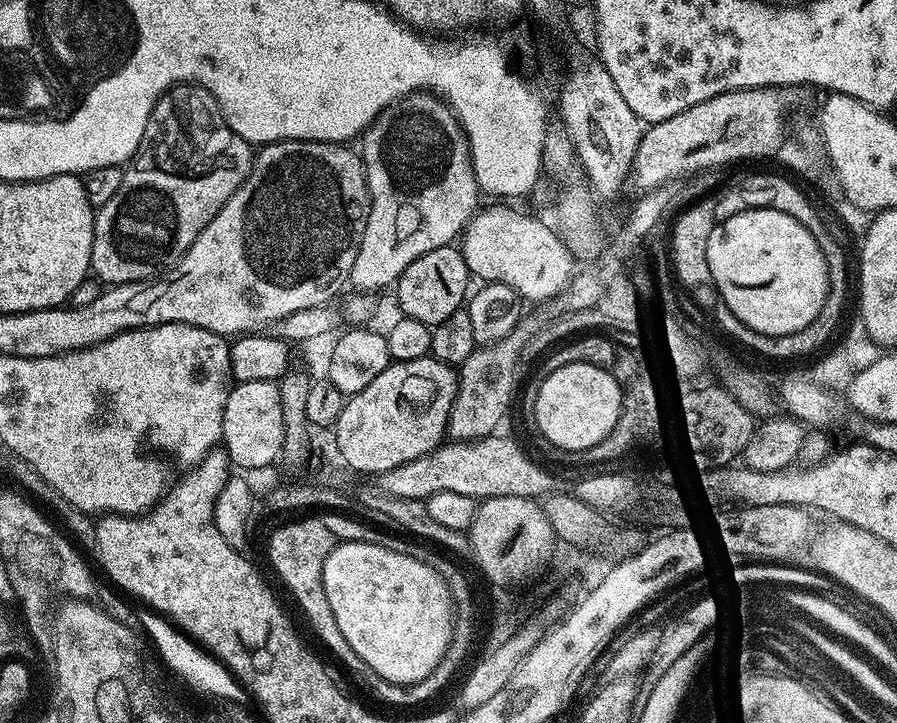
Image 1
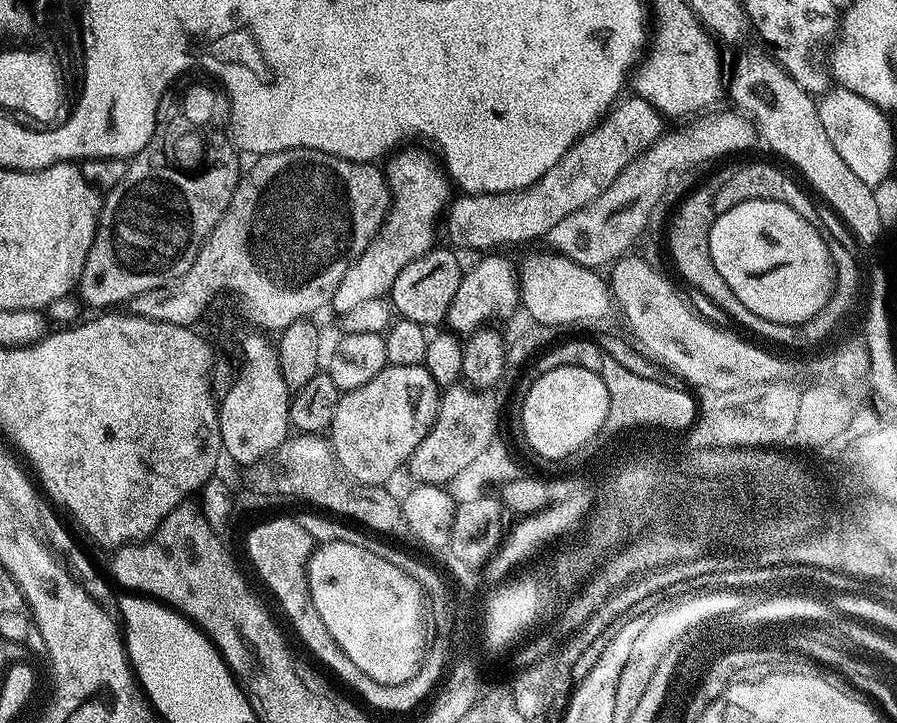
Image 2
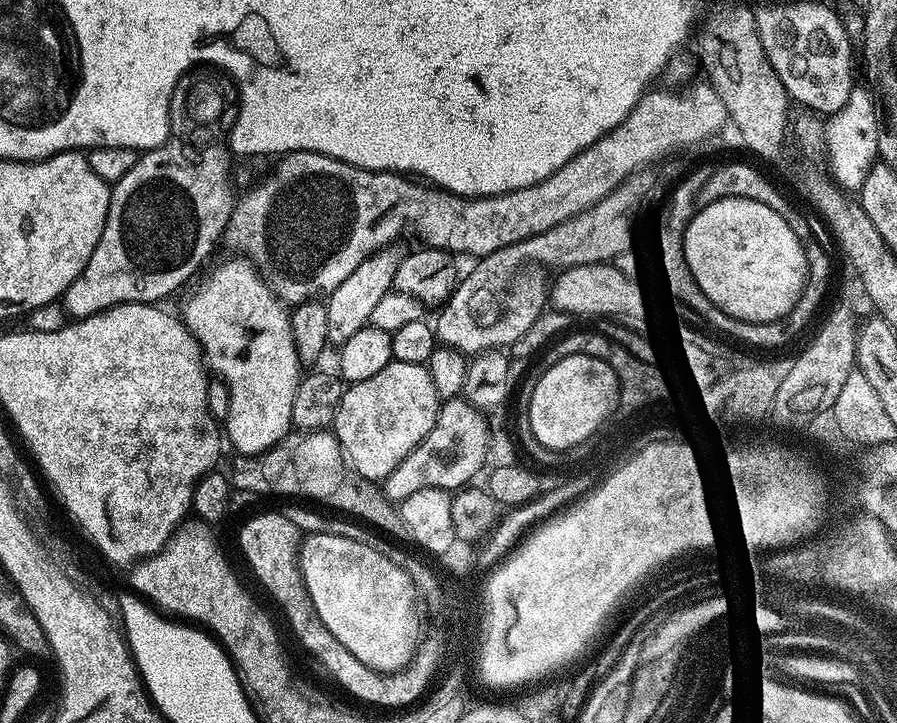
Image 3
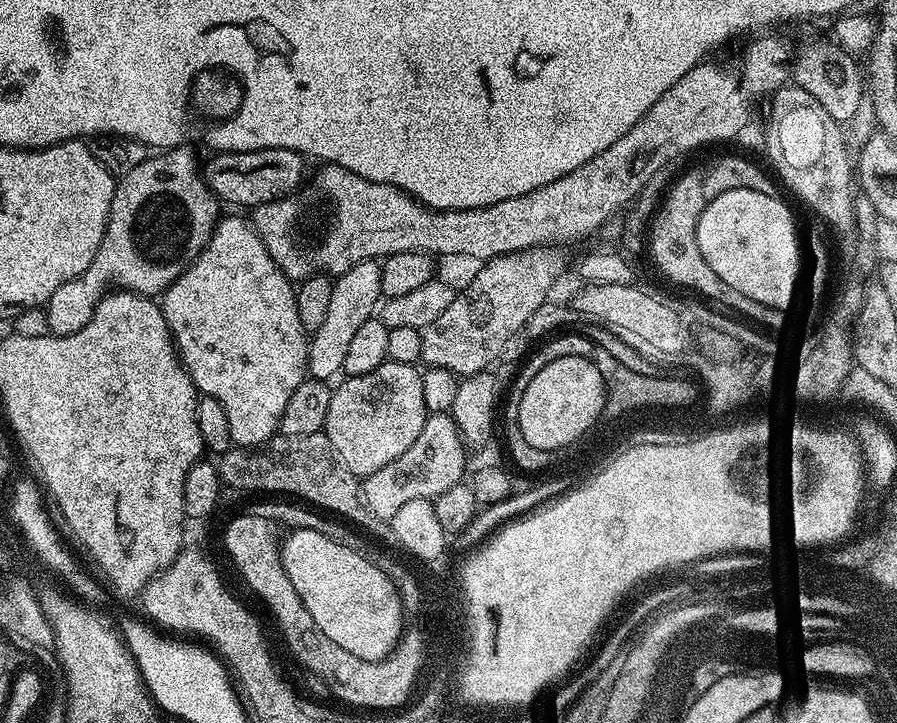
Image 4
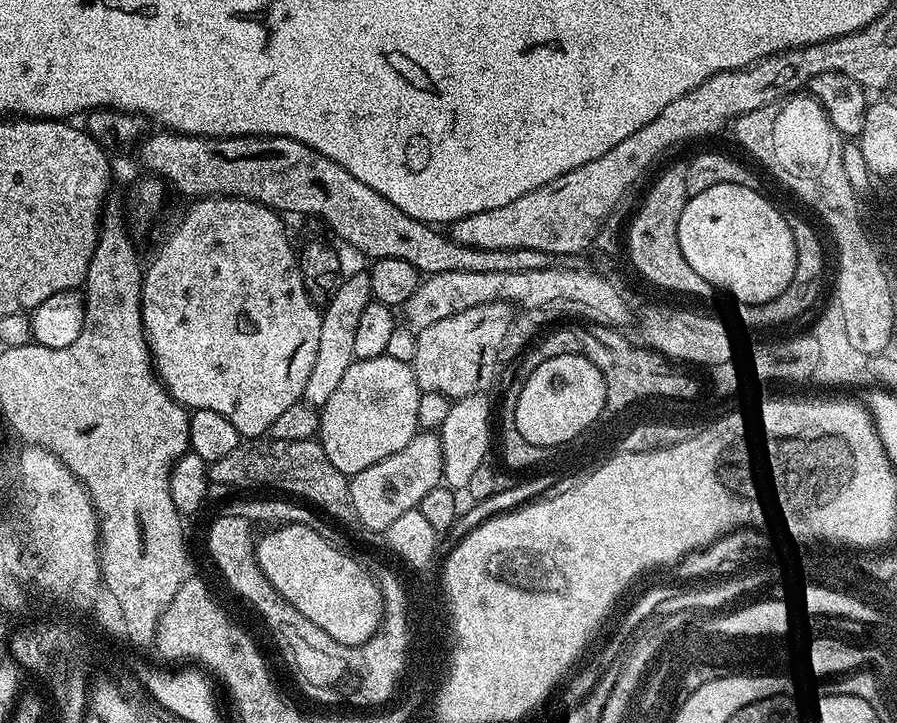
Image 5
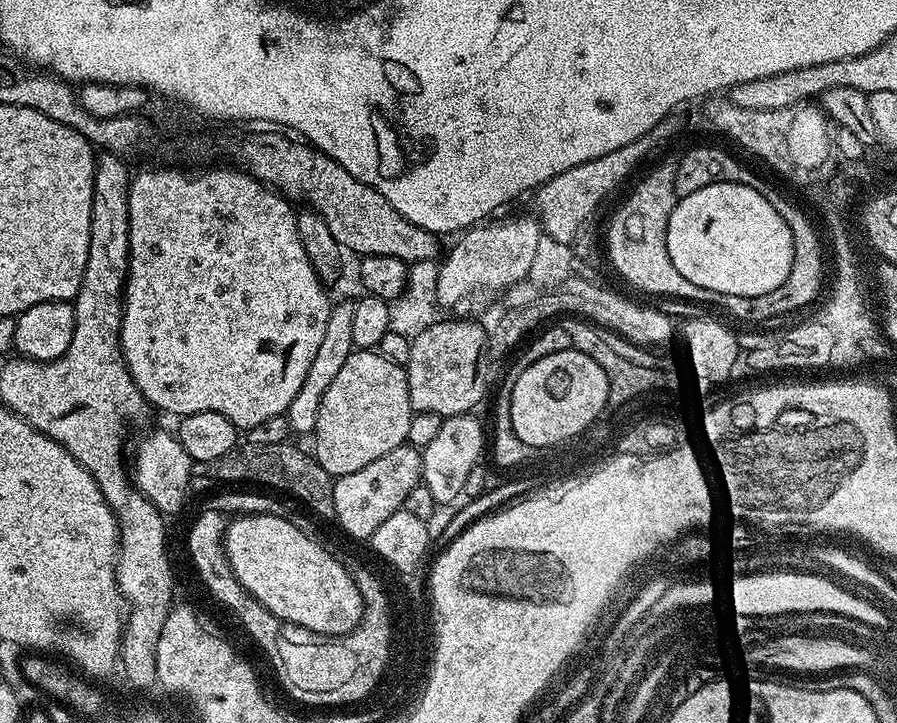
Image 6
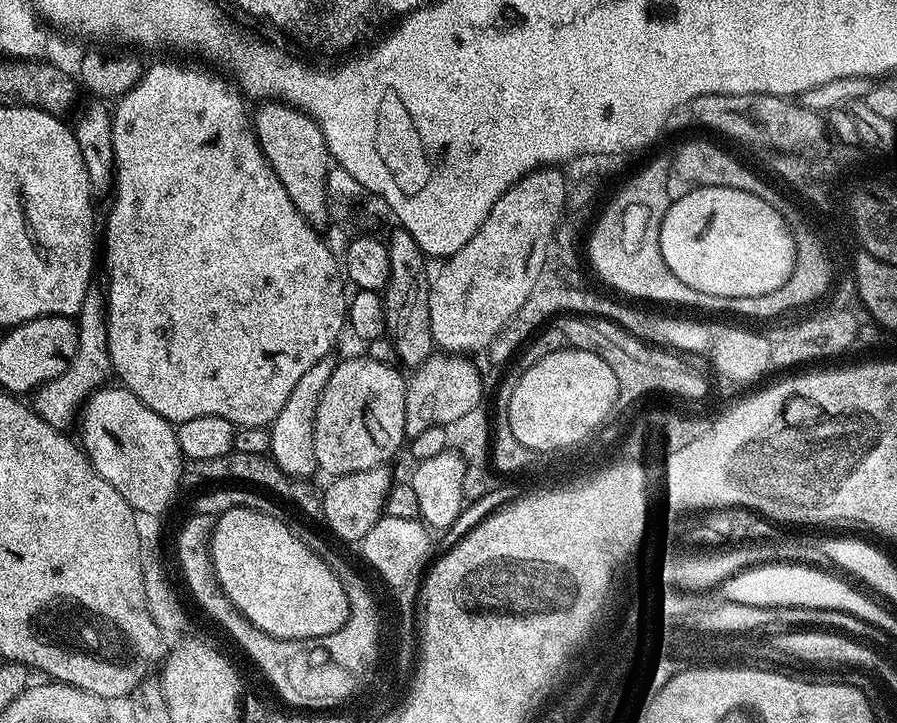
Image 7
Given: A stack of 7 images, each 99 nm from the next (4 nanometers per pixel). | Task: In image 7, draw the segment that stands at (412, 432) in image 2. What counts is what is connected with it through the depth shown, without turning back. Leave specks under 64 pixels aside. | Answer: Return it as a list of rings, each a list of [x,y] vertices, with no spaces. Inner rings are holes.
[[[344,360],[333,367],[330,378],[316,403],[316,417],[312,423],[312,441],[317,469],[329,472],[329,477],[345,476],[367,468],[383,465],[396,452],[400,439],[405,439],[403,422],[403,398],[405,377],[395,372],[392,364],[377,360]]]

